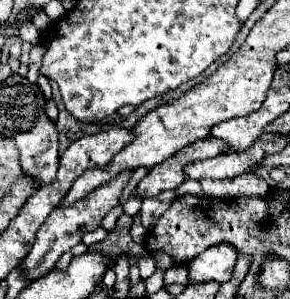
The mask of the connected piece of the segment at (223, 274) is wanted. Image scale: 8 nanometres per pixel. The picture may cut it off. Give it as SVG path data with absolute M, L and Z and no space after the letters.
M220 243L216 247L208 247L208 251L196 255L188 265L190 281L192 283L206 283L206 281L228 281L234 265L236 265L236 249L228 247L228 243Z

